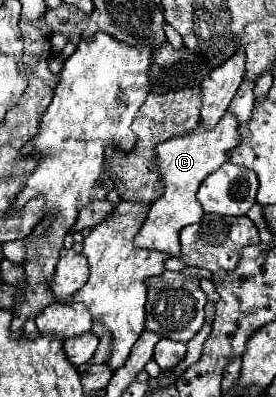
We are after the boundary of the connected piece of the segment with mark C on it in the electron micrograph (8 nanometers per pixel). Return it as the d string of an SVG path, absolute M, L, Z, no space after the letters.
M226 113L212 131L204 131L202 127L198 127L192 131L192 135L174 137L156 145L154 163L158 165L158 173L164 183L164 193L152 203L146 221L134 237L134 247L148 251L164 251L170 257L180 257L180 229L190 223L198 223L204 215L200 203L196 201L196 191L206 179L206 175L214 173L222 163L226 163L226 151L238 145L238 137L238 121L232 113Z

